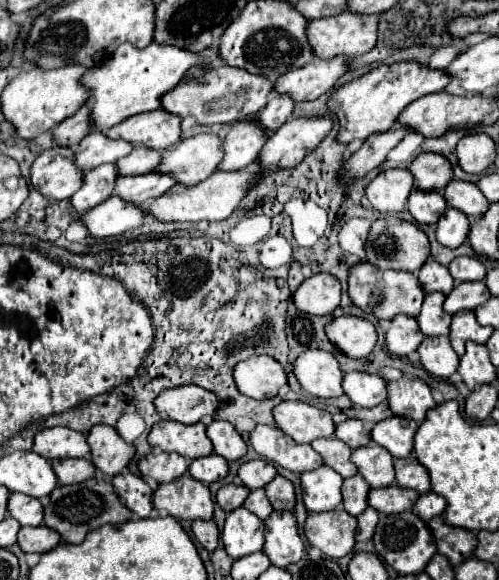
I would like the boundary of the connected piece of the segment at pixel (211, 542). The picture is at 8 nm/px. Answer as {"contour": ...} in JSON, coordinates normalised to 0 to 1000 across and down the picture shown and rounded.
{"contour":[[[387,898],[383,902],[383,916],[391,922],[391,929],[415,947],[415,950],[431,950],[435,947],[435,936],[439,936],[439,916],[435,916],[435,905],[431,898]]]}

